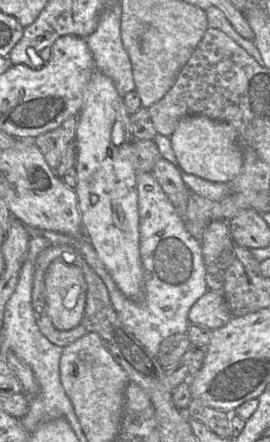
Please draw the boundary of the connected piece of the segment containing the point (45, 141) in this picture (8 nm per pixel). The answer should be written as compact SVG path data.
M71 117L56 129L34 138L34 143L53 171L58 167L68 145L75 142L76 127L77 117Z

